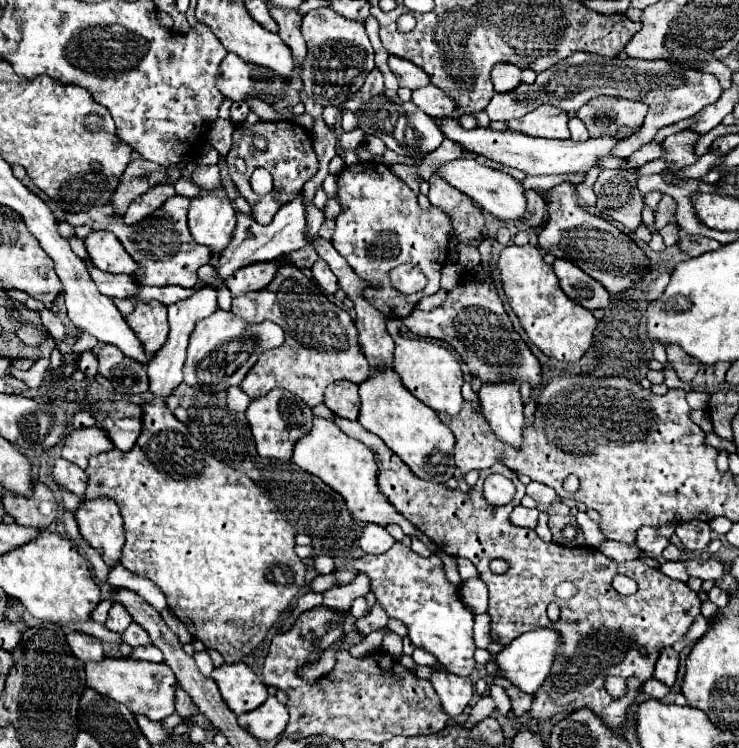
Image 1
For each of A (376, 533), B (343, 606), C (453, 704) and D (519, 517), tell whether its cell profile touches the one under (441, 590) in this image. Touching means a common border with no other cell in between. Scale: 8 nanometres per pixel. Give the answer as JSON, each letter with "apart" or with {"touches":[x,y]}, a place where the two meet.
{"A":{"touches":[380,553]},"B":{"touches":[368,579]},"C":{"touches":[451,672]},"D":"apart"}

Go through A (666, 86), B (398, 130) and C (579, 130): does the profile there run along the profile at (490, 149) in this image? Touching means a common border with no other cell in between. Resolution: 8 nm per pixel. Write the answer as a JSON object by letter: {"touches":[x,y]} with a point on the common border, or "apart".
{"A":{"touches":[614,147]},"B":{"touches":[440,130]},"C":{"touches":[578,140]}}

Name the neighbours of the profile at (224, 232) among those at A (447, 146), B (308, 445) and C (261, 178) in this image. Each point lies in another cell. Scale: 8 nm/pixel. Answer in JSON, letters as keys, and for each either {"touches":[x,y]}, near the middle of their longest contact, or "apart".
{"A":"apart","B":"apart","C":"apart"}

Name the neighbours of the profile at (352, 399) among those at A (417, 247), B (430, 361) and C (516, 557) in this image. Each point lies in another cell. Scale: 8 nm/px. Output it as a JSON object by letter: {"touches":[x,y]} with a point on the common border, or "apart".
{"A":"apart","B":"apart","C":{"touches":[345,418]}}

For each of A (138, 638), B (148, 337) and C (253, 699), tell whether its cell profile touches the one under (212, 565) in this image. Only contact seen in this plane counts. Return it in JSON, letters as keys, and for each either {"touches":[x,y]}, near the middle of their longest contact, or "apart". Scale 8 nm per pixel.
{"A":"apart","B":{"touches":[168,330]},"C":{"touches":[233,662]}}

